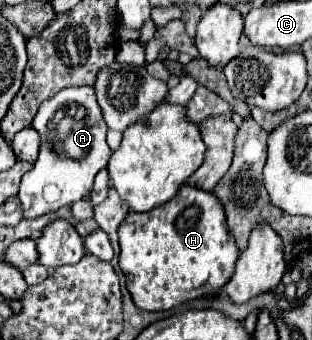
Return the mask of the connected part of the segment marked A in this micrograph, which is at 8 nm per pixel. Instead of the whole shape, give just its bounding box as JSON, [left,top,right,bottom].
[18,86,112,218]

